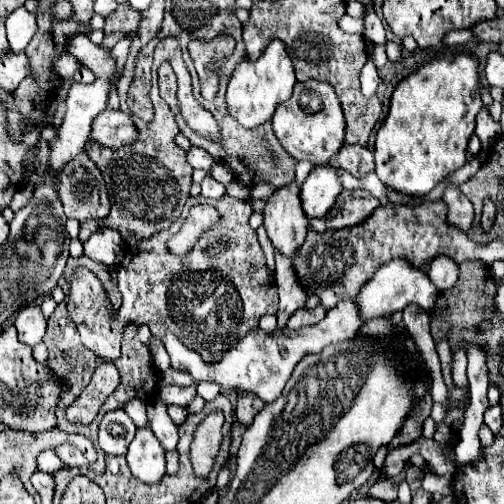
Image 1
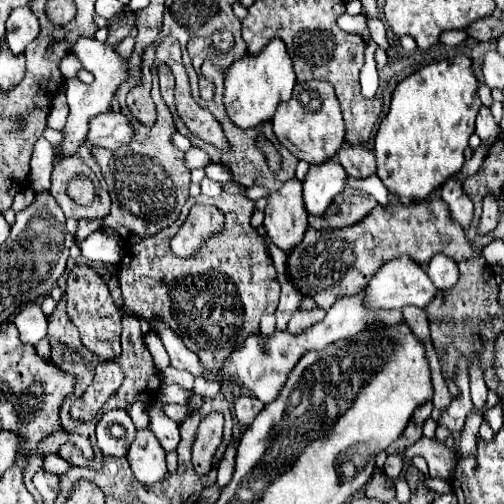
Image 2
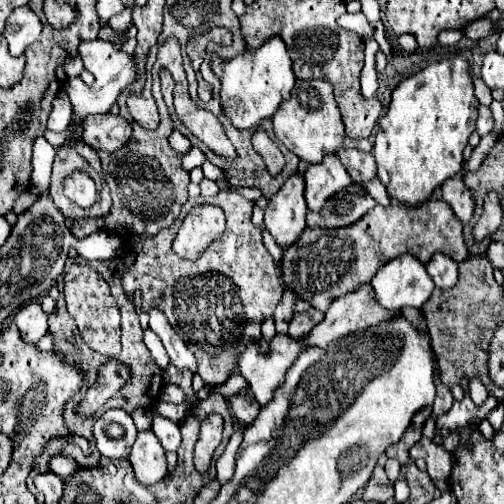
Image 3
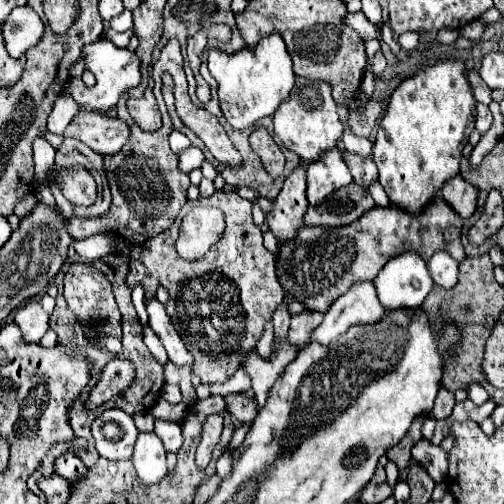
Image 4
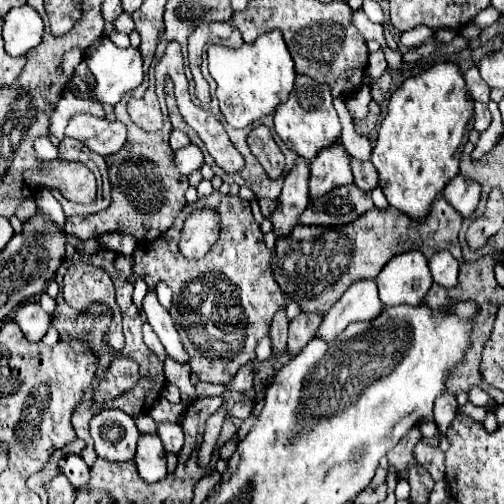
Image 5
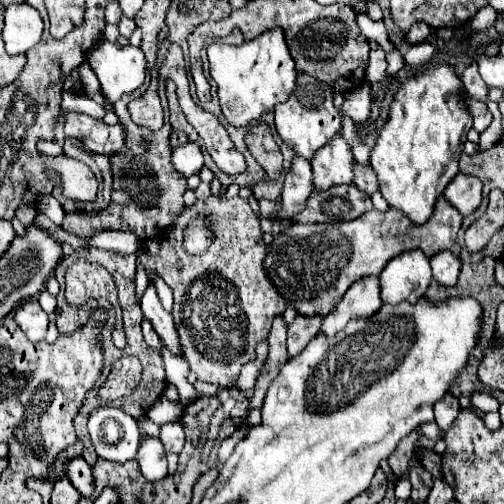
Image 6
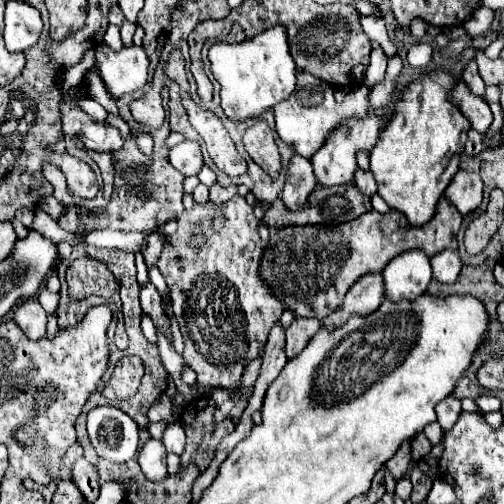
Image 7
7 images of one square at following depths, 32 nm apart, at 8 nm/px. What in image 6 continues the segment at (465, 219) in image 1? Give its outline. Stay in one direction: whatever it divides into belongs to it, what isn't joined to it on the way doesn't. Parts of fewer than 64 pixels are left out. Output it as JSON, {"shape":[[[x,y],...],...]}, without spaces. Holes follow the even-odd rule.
{"shape":[[[458,172],[458,176],[444,190],[444,196],[454,208],[458,208],[462,216],[468,216],[482,202],[482,182],[476,176]]]}

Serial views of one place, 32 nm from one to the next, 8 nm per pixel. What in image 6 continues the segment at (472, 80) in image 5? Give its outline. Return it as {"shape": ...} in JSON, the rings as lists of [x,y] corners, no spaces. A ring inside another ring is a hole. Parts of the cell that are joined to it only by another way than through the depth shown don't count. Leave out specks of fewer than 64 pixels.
{"shape":[[[472,62],[472,64],[462,72],[460,80],[462,80],[462,84],[464,84],[464,88],[466,88],[466,92],[468,92],[470,96],[474,96],[474,98],[478,98],[478,100],[482,100],[482,102],[488,102],[488,98],[486,98],[488,86],[484,84],[484,80],[480,80],[476,62]]]}

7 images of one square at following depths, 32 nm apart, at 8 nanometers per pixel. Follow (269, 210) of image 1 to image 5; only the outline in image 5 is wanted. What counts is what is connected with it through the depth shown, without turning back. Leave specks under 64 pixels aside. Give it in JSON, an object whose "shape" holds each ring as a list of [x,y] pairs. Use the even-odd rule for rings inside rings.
{"shape":[[[298,158],[294,168],[288,172],[284,180],[282,194],[278,198],[278,208],[270,216],[274,232],[284,236],[284,232],[292,230],[298,224],[298,216],[308,206],[310,198],[310,164],[304,158]]]}

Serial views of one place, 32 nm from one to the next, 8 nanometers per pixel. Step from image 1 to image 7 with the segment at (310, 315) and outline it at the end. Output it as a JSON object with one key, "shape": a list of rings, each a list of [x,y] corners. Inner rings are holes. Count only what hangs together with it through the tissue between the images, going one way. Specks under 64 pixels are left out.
{"shape":[[[296,318],[286,330],[286,358],[292,360],[294,356],[298,356],[298,352],[304,350],[304,346],[316,334],[318,328],[320,328],[320,320]]]}

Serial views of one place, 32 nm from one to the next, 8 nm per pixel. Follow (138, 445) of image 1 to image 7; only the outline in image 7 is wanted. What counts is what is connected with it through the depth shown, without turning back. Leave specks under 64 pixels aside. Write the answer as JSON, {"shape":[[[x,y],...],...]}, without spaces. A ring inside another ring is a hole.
{"shape":[[[150,438],[140,450],[138,450],[138,464],[142,468],[142,474],[158,482],[166,476],[166,448],[160,440]]]}

